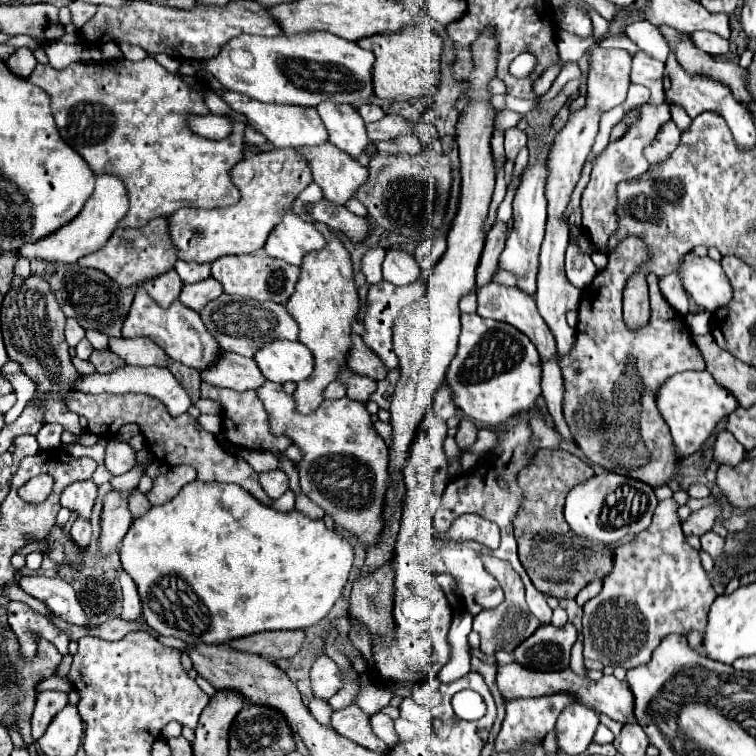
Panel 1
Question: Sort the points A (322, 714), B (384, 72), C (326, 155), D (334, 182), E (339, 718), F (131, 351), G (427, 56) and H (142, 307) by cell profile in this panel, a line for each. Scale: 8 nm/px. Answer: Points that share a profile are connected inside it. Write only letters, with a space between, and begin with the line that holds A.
A
B G
C D
E
F
H

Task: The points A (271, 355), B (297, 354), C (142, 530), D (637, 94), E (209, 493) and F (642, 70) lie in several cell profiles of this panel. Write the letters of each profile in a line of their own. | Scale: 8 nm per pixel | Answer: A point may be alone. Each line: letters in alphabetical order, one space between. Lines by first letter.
A B
C E
D
F

